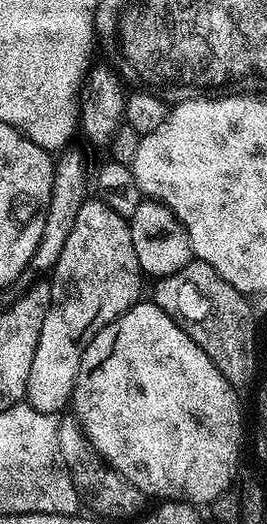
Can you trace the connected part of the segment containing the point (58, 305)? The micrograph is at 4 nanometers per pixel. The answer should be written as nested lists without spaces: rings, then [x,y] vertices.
[[[101,199],[84,200],[81,210],[77,210],[73,231],[65,241],[65,250],[61,250],[61,258],[49,276],[51,305],[45,322],[41,322],[37,354],[33,354],[33,364],[45,366],[47,402],[61,402],[64,409],[70,405],[84,350],[102,328],[140,303],[143,280],[128,217],[117,214]]]

